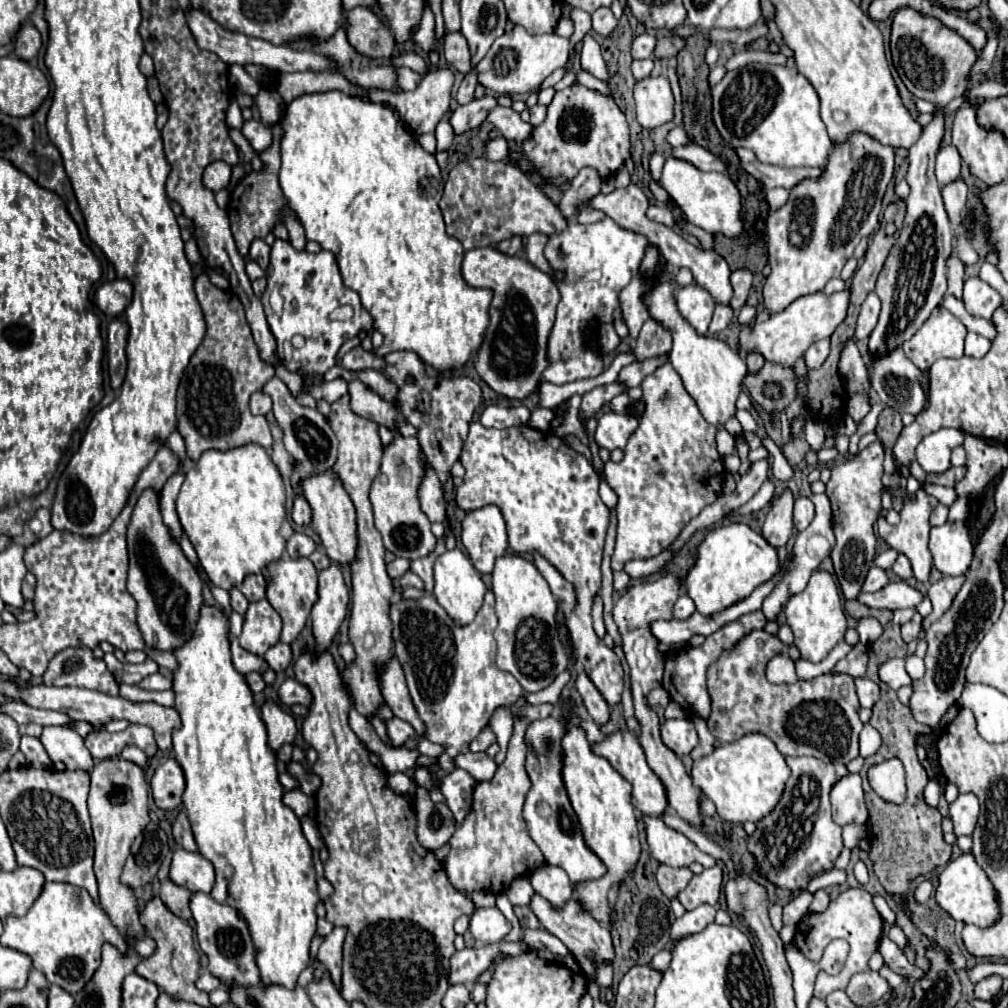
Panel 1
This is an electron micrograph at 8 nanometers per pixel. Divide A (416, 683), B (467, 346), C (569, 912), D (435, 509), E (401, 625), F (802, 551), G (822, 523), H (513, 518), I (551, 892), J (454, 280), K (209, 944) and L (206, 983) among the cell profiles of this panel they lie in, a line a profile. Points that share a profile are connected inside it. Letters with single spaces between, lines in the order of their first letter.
A E
B J
C
D
F G
H
I
K
L

